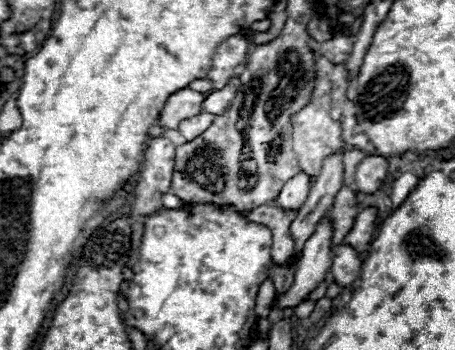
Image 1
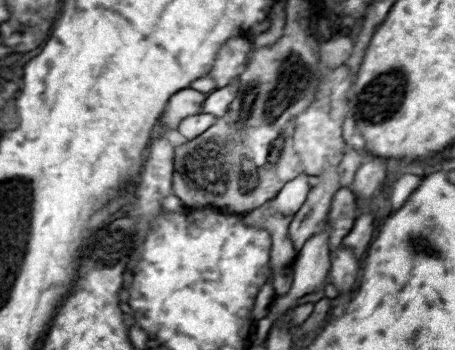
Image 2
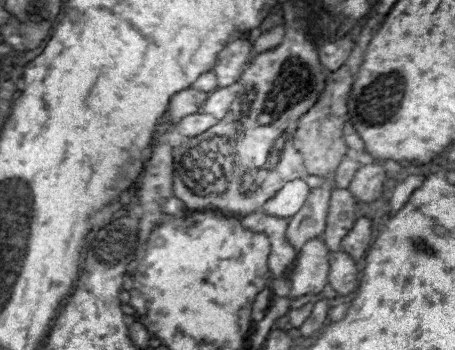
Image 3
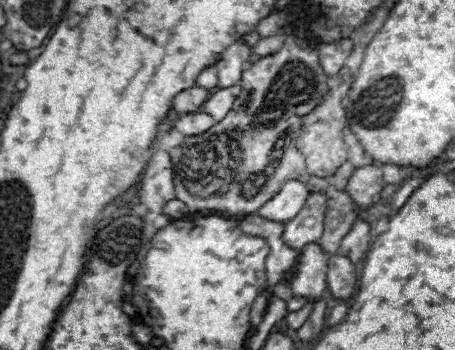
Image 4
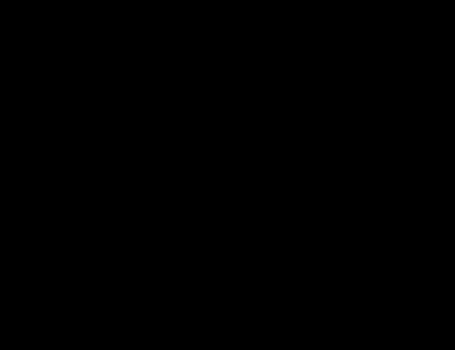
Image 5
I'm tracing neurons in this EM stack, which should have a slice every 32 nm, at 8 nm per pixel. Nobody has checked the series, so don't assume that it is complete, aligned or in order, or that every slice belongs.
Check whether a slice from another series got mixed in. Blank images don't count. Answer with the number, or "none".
none

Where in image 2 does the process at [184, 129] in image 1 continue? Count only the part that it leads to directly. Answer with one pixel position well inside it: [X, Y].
[192, 127]

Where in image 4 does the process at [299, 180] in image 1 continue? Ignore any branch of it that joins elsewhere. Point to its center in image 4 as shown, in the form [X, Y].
[290, 201]

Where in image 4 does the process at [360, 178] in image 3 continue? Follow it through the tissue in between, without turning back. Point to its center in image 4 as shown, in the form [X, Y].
[365, 187]

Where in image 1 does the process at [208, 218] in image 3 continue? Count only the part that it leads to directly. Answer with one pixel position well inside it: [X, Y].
[194, 292]

